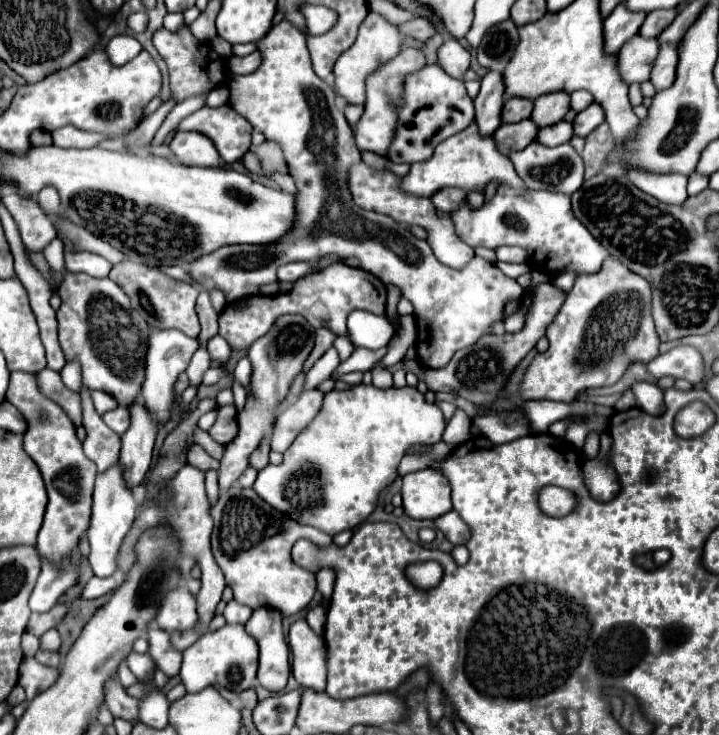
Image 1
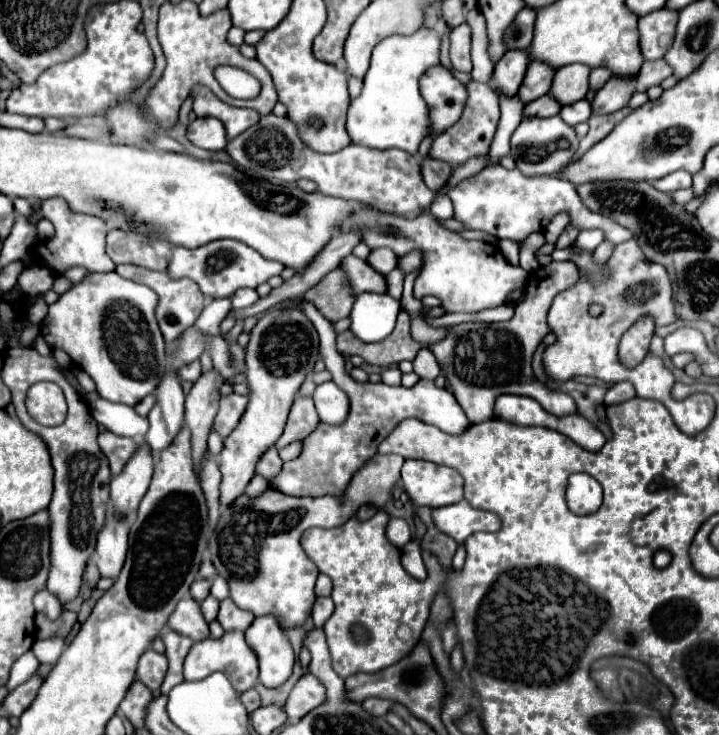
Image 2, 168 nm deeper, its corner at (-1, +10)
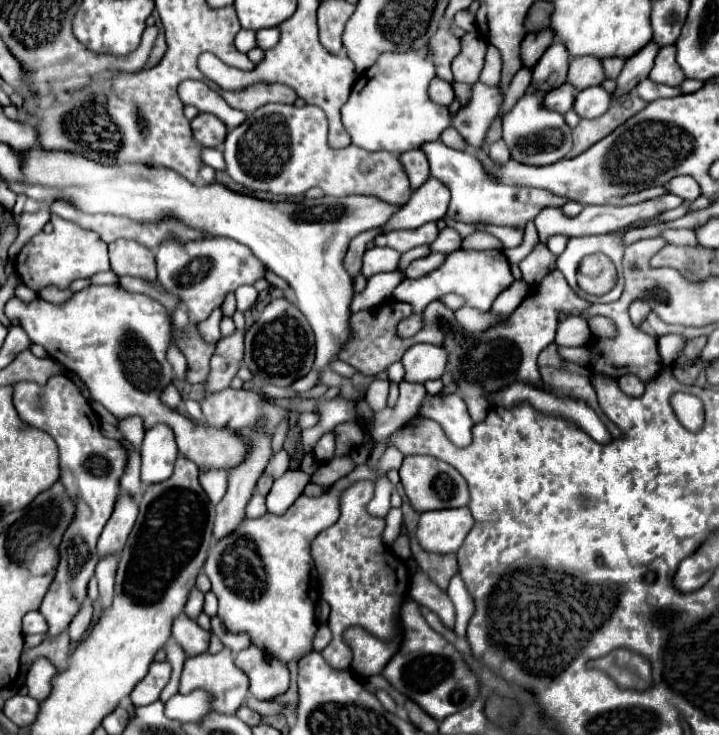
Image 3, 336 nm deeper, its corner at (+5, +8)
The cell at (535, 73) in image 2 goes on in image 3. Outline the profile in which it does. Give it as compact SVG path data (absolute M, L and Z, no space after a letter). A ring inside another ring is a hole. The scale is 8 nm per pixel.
M555 42L545 50L541 60L535 64L531 86L535 90L549 92L553 90L553 76L555 76L555 86L561 86L565 82L567 68L569 68L569 54L565 46Z

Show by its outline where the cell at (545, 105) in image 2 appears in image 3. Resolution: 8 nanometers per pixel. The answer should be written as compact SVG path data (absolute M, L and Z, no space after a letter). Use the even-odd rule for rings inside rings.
M563 84L563 86L547 92L543 102L545 102L545 106L547 106L549 110L555 110L555 112L559 112L559 114L565 114L565 112L571 110L573 100L575 100L575 90L573 90L569 84Z

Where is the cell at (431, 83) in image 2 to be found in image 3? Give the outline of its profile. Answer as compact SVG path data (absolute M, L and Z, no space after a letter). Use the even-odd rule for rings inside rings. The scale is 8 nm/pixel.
M433 78L431 84L429 84L429 98L435 102L435 104L441 104L441 106L449 106L453 100L455 100L455 94L453 94L453 88L449 82L441 80L441 78Z

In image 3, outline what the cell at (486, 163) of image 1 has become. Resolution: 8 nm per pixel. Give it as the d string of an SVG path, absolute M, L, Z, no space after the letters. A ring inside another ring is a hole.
M453 82L453 90L455 90L455 96L457 96L461 108L467 106L469 100L471 100L471 90L473 90L473 86L471 86L471 84L461 84L461 82Z

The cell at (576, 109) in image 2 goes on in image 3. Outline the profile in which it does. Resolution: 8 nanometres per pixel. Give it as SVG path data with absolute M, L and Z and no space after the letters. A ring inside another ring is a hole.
M591 86L577 92L573 110L581 118L599 118L601 114L605 114L609 106L611 106L611 94L605 92L601 86Z

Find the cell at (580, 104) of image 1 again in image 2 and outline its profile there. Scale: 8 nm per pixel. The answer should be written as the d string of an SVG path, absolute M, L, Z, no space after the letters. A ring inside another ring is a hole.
M593 68L591 70L591 78L589 78L589 84L591 84L591 90L599 90L609 78L613 76L613 72L609 68Z

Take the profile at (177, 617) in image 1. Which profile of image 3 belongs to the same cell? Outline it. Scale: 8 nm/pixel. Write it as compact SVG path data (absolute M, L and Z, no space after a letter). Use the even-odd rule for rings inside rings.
M179 614L173 620L171 638L185 650L187 656L195 656L207 650L209 646L209 632L203 630L193 618L187 614Z

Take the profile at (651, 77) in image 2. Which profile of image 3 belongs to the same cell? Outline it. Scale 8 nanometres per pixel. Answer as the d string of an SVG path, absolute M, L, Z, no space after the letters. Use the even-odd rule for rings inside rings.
M665 46L659 50L653 70L649 72L649 78L657 84L665 84L665 86L677 86L685 80L685 76L681 74L681 68L675 62L675 50L673 46Z

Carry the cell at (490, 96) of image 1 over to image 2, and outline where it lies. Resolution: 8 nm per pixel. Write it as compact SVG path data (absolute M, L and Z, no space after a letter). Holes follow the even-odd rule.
M527 48L523 52L519 50L509 50L499 64L495 64L495 72L493 72L493 88L501 94L507 94L507 96L513 96L517 94L521 82L523 82L523 76L527 72L527 66L531 62L531 56L527 52Z

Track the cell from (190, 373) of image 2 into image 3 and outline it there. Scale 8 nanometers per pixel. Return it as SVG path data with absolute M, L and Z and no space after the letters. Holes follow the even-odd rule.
M189 326L187 334L179 334L177 330L173 330L173 336L175 336L175 344L187 358L185 380L191 384L203 382L209 374L209 358L213 354L215 346L203 342L201 336L197 334L195 326Z

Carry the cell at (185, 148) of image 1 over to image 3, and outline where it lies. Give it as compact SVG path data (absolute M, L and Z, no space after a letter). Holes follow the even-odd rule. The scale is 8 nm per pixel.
M199 114L191 120L193 138L205 148L217 148L227 134L227 126L213 114Z

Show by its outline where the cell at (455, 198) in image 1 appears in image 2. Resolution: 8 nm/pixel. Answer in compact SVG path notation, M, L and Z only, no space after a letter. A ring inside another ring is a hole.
M425 156L421 162L421 176L423 176L425 186L437 192L447 184L451 176L451 166L443 164L443 160L431 160L429 156Z

